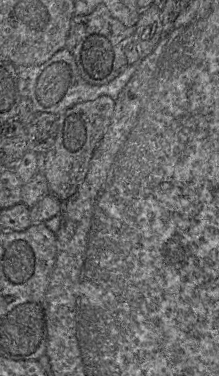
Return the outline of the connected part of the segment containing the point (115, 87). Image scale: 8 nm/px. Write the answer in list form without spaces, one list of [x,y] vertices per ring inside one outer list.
[[[66,47],[56,52],[47,62],[41,65],[16,67],[19,78],[27,82],[29,98],[32,101],[35,112],[60,115],[76,104],[95,100],[100,96],[109,96],[115,100],[133,76],[137,64],[128,65],[119,76],[105,85],[87,83],[80,75],[73,55]]]

